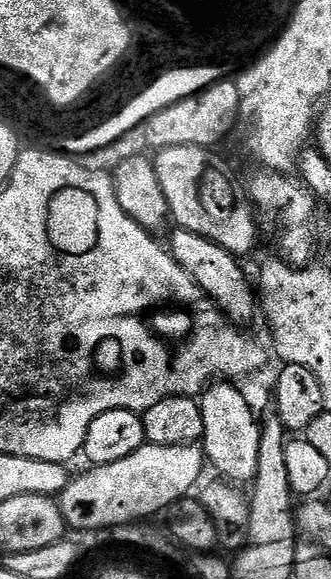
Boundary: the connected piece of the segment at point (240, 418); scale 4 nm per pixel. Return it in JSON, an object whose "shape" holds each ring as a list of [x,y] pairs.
{"shape":[[[218,380],[206,387],[200,395],[204,416],[204,432],[201,447],[206,461],[219,470],[225,481],[235,484],[253,483],[257,475],[261,430],[259,415],[250,407],[250,402],[237,390],[230,380]]]}

